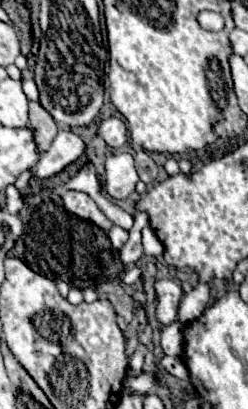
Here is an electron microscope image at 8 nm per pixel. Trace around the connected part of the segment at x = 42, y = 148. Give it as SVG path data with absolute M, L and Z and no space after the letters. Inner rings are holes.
M30 101L30 111L28 113L30 113L28 127L34 131L34 143L38 147L38 153L44 155L48 151L56 131L58 131L58 125L40 103Z

